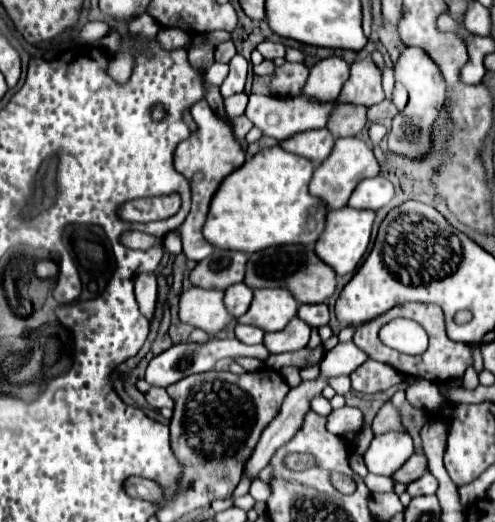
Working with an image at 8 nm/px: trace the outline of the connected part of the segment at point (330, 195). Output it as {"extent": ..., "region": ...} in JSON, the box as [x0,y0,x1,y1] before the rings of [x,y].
{"extent":[310,136,380,210],"region":[[[356,136],[354,138],[340,138],[340,140],[336,140],[332,154],[314,170],[310,192],[314,196],[320,196],[330,206],[330,210],[336,210],[340,206],[346,206],[350,194],[360,184],[360,180],[374,178],[378,174],[380,174],[380,166],[374,158],[374,152],[362,138],[356,138]]]}

